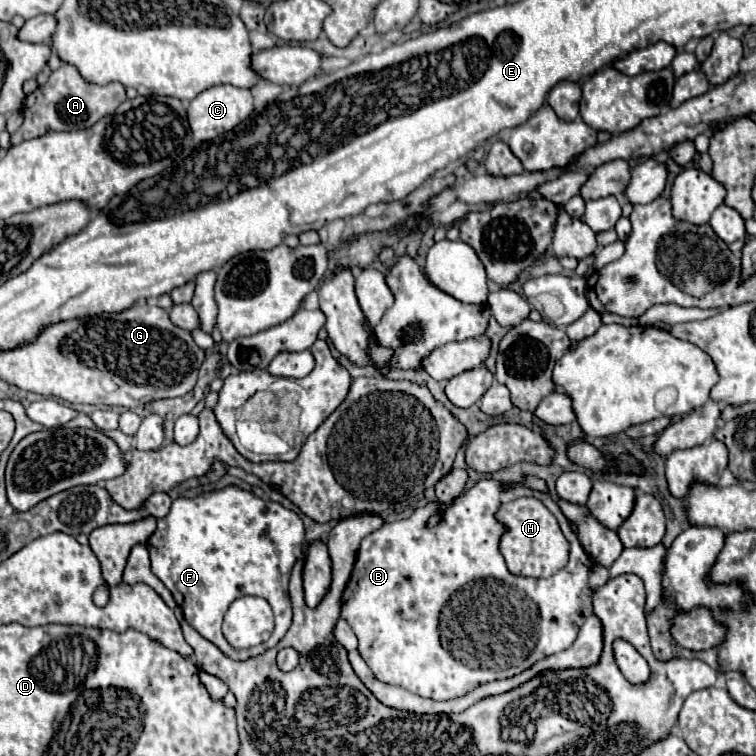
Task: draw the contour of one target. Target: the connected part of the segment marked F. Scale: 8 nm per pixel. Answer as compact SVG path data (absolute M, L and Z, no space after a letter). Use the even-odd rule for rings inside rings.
M237 486L173 500L169 514L157 522L157 530L145 542L151 554L153 574L171 590L185 620L233 660L249 660L263 654L289 630L291 600L287 586L293 564L297 558L303 558L303 544L305 528L293 510L273 500L261 500L253 492ZM225 612L227 640L221 632ZM229 644L233 648L229 648ZM235 648L249 650L237 652Z

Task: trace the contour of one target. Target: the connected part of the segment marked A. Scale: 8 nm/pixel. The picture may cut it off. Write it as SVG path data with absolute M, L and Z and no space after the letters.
M63 64L59 70L51 72L49 80L31 92L25 98L25 120L17 132L11 134L11 144L19 144L23 140L31 140L43 136L45 132L61 132L61 130L83 130L91 128L103 116L113 114L121 102L125 102L125 86L119 82L111 82L105 86L89 84L81 80L77 68Z

